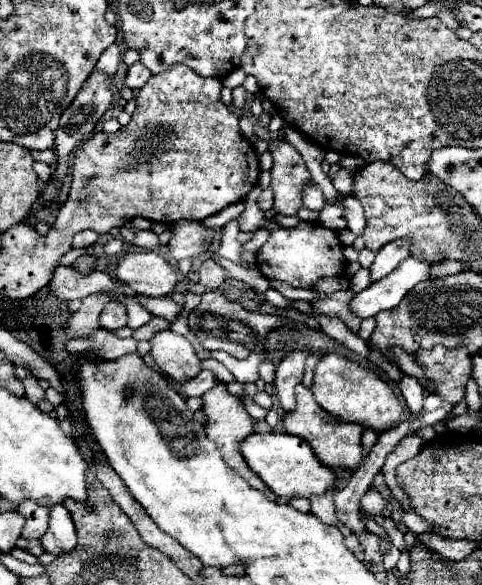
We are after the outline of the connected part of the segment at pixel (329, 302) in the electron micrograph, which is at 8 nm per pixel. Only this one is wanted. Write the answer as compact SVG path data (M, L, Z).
M345 289L345 291L335 291L331 293L331 297L325 299L313 299L311 301L311 309L313 315L325 315L325 317L337 317L345 323L347 329L351 329L355 335L361 327L361 319L357 315L351 315L351 311L347 311L347 303L353 299L355 295Z

